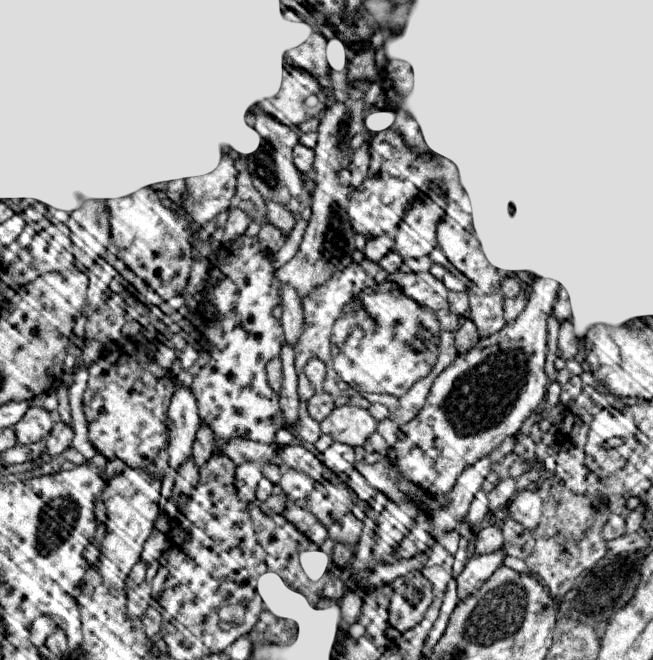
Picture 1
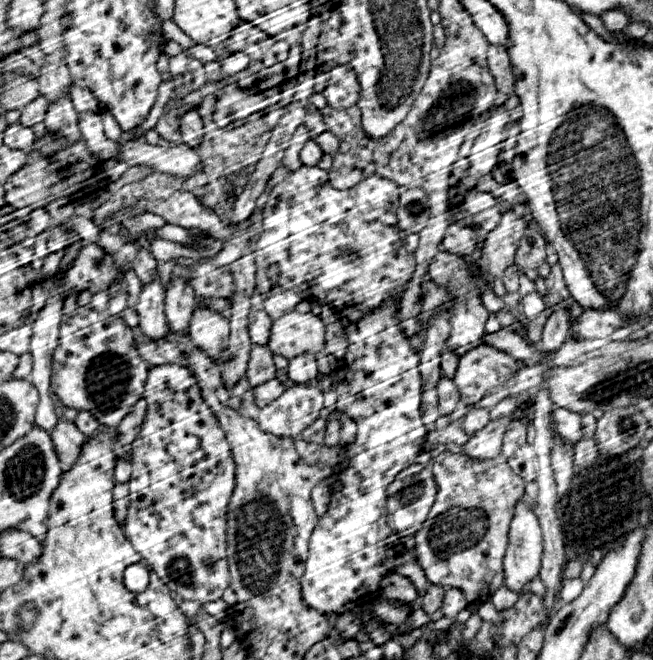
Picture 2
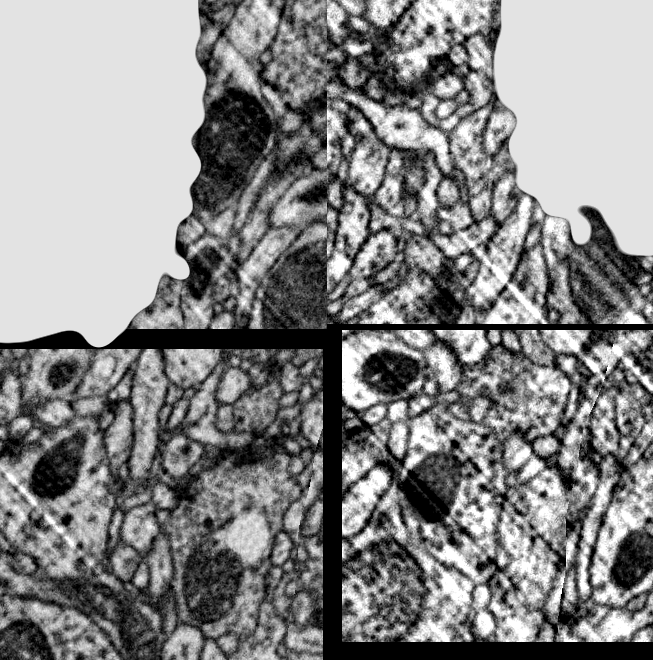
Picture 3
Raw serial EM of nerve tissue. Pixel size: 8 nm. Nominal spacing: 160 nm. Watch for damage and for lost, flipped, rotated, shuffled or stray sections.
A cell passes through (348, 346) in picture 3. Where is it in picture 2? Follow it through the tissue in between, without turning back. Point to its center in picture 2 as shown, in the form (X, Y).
(96, 369)

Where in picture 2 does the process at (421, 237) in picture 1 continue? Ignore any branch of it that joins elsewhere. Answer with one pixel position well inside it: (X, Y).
(379, 26)

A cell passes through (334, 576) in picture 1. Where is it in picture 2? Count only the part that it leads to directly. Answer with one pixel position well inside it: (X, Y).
(270, 515)

